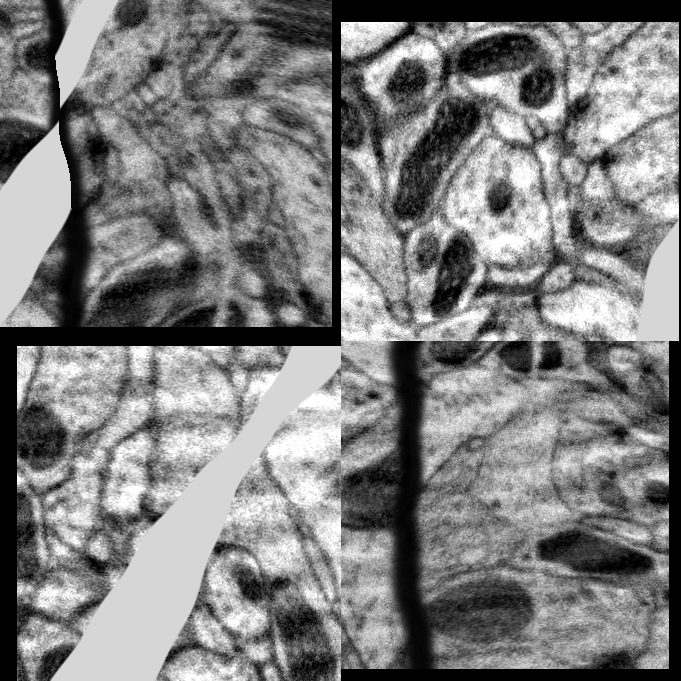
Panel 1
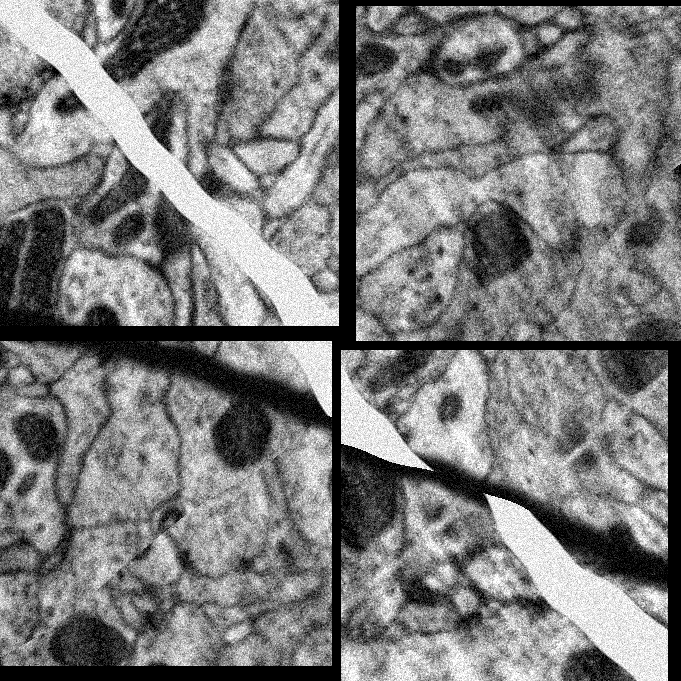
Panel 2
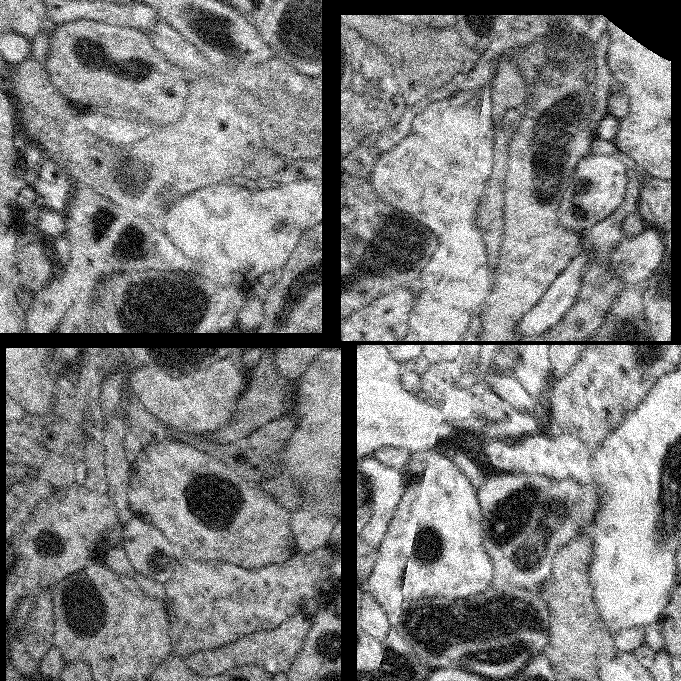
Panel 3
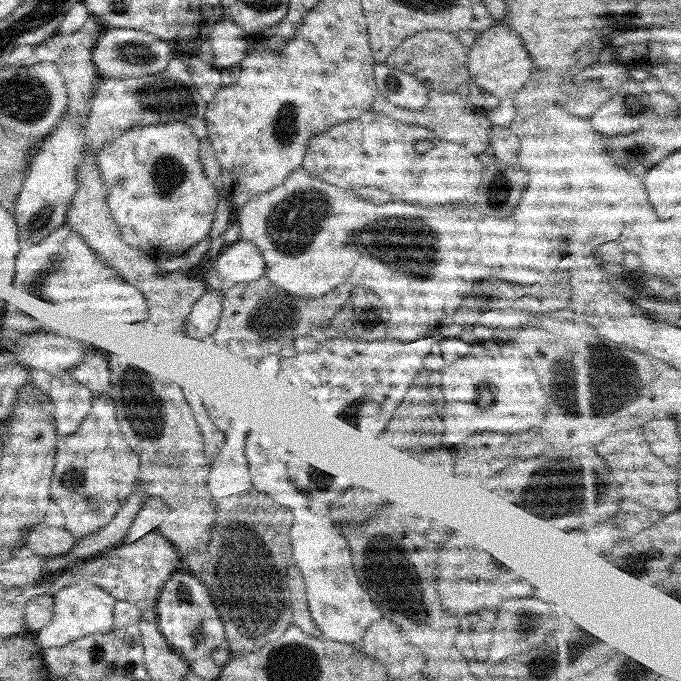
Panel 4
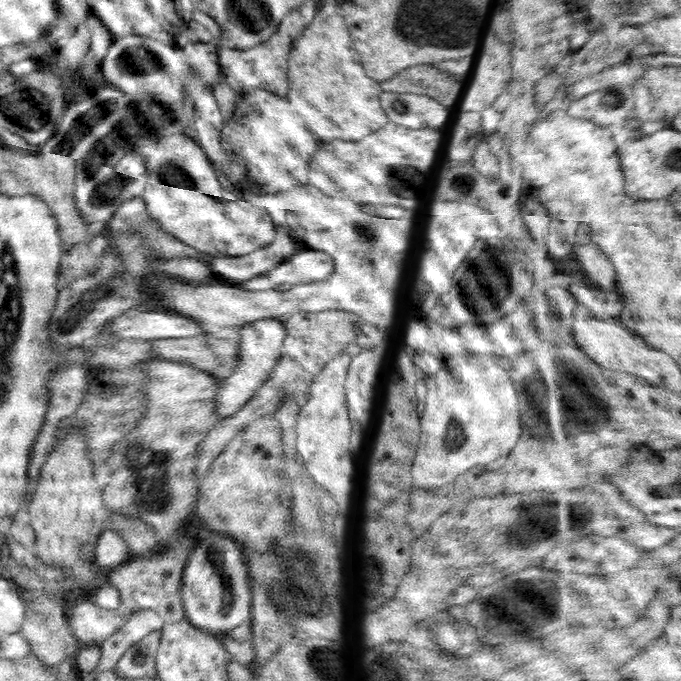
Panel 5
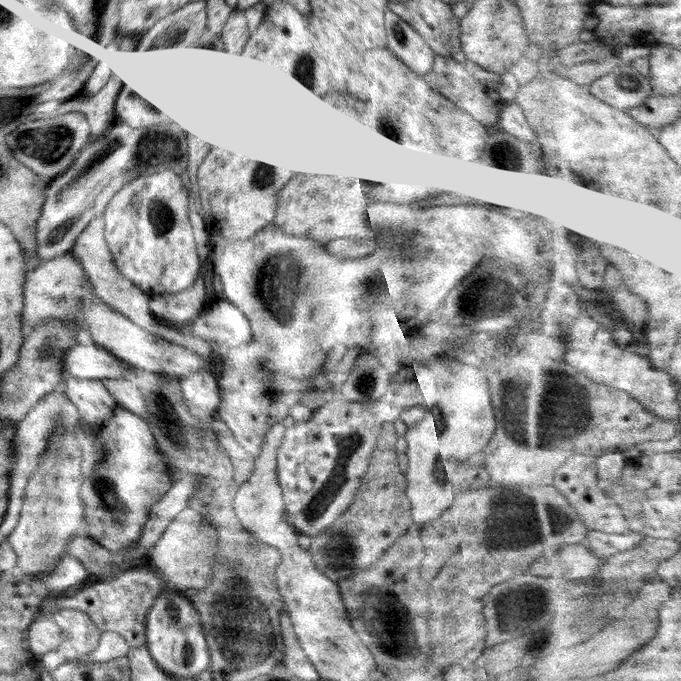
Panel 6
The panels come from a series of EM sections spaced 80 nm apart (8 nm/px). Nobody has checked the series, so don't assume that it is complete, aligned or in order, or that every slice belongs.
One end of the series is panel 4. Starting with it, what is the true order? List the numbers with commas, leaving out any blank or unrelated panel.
4, 6, 5, 2, 3, 1

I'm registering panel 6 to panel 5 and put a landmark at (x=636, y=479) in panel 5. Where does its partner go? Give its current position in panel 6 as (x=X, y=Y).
(x=607, y=483)

